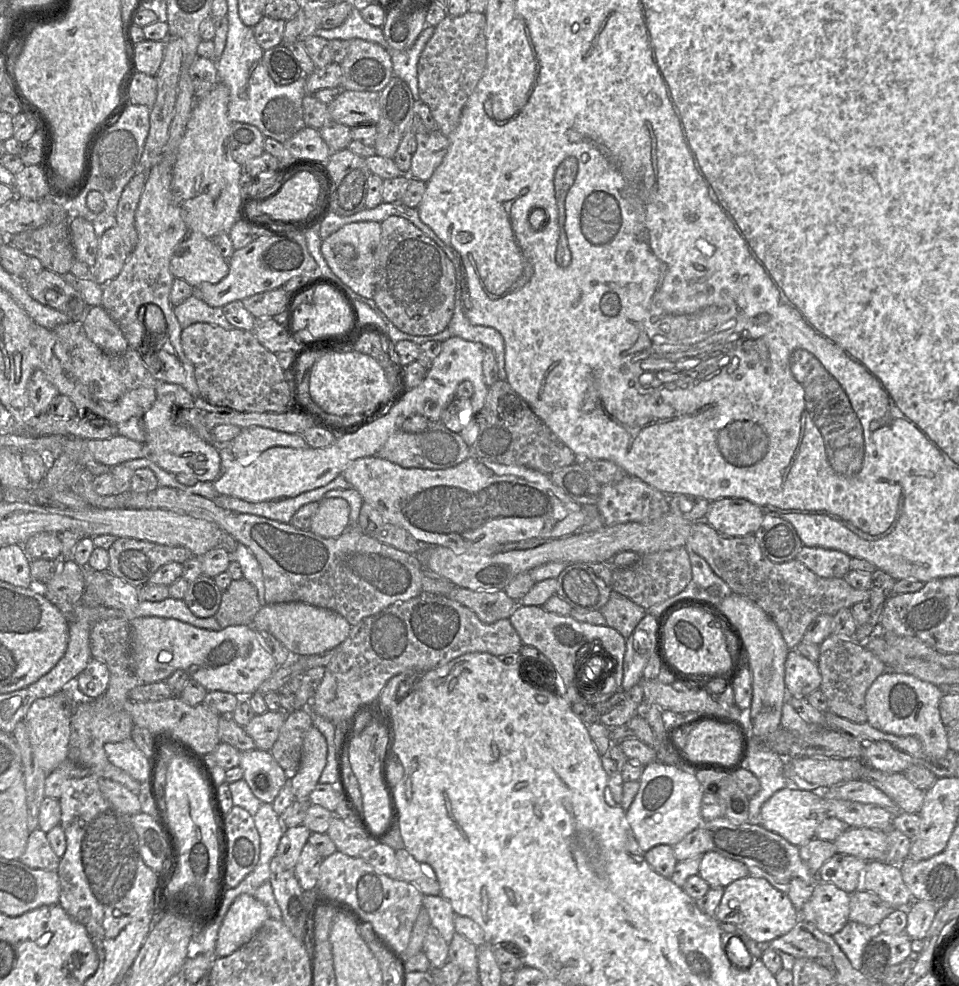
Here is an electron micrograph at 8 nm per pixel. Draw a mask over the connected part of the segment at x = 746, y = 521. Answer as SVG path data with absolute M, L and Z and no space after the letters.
M722 498L710 502L704 520L725 536L754 534L761 526L765 512L744 498Z

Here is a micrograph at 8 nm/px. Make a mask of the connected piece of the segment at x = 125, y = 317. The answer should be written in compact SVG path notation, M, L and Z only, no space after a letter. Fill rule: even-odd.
M164 151L156 165L148 171L134 216L136 244L121 272L103 285L101 307L118 325L129 347L137 351L155 379L179 384L195 399L200 394L194 377L194 367L183 352L182 328L170 302L170 290L174 280L170 272L170 260L177 246L190 233L172 194L171 182L175 162L176 154ZM150 303L158 306L163 312L166 321L166 331L163 334L149 336L145 328L144 306ZM153 355L156 355L160 362L159 371L155 371L155 367L152 366L150 357Z

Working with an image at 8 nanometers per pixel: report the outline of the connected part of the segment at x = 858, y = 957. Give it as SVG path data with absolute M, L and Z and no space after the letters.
M848 921L847 924L832 937L836 944L856 970L861 969L862 955L868 942L880 932L878 927L866 926Z

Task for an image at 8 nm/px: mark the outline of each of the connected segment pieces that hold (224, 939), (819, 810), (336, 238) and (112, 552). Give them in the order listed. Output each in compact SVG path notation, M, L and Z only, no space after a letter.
M240 894L229 907L219 929L215 955L217 958L232 954L251 940L266 920L270 919L267 908L253 895Z
M787 786L775 792L761 807L761 824L791 844L801 847L815 838L818 825L828 817L826 797L822 792L800 790L796 786Z
M374 221L352 222L321 242L321 253L332 272L357 294L372 299L374 294L374 251L379 244L381 225Z
M117 538L108 549L108 554L109 572L136 588L147 584L150 577L162 566L172 562L183 564L194 557L191 551L184 547L166 546L133 538Z

